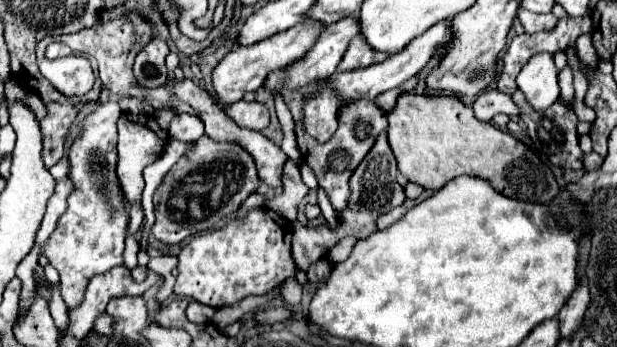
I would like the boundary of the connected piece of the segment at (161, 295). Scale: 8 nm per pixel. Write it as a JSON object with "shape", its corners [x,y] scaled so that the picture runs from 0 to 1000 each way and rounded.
{"shape":[[[271,793],[271,798],[267,798],[267,816],[258,827],[258,839],[254,839],[254,850],[251,850],[251,862],[254,862],[258,873],[264,873],[264,867],[280,844],[280,816],[284,816],[284,798],[280,798],[280,793]]]}

